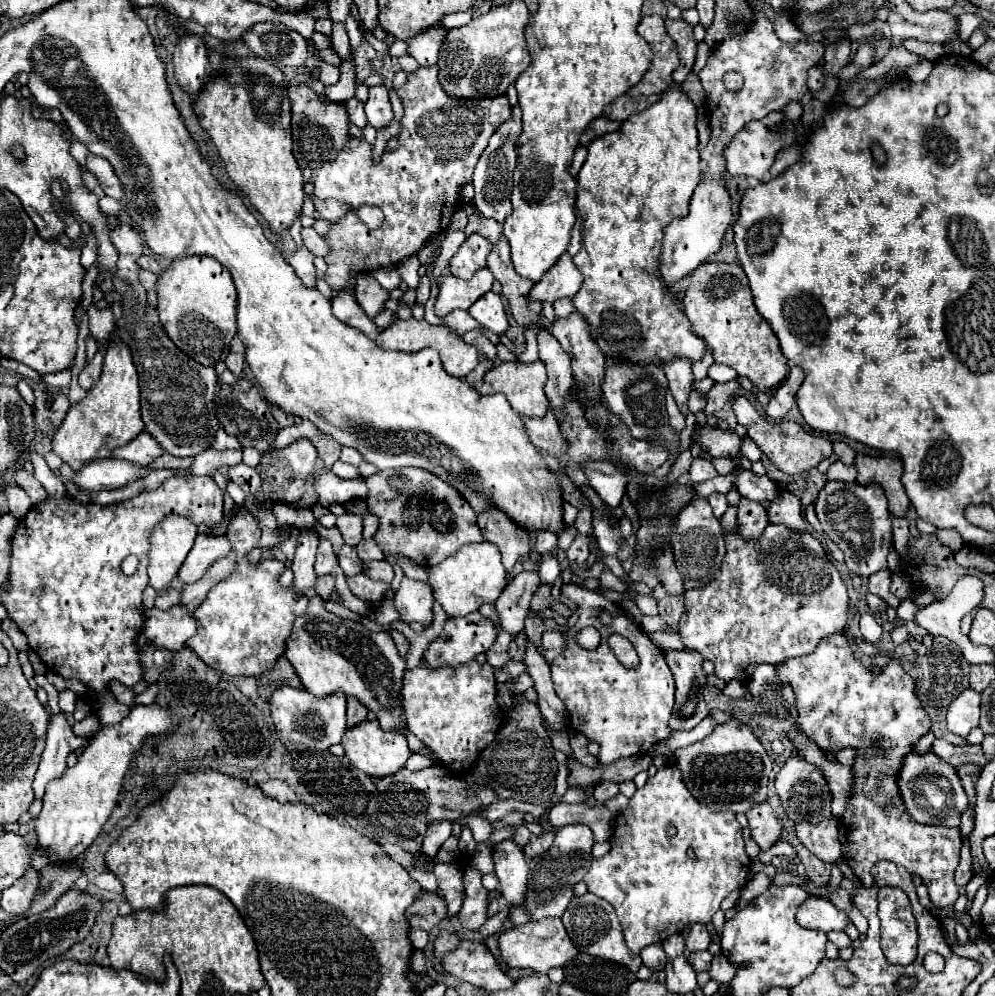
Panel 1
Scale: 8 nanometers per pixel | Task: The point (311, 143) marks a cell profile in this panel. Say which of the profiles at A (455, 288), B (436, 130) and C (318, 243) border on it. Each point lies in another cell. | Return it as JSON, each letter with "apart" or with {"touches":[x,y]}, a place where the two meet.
{"A":"apart","B":{"touches":[335,157]},"C":"apart"}

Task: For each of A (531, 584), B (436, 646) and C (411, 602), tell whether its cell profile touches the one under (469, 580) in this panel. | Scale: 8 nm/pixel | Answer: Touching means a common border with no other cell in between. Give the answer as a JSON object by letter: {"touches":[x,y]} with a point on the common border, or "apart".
{"A":{"touches":[500,593]},"B":{"touches":[464,615]},"C":{"touches":[431,591]}}

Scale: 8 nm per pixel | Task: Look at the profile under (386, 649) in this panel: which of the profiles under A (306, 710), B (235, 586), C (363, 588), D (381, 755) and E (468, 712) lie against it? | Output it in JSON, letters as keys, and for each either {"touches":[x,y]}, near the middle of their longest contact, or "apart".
{"A":{"touches":[324,696]},"B":{"touches":[292,625]},"C":"apart","D":{"touches":[388,730]},"E":{"touches":[403,702]}}

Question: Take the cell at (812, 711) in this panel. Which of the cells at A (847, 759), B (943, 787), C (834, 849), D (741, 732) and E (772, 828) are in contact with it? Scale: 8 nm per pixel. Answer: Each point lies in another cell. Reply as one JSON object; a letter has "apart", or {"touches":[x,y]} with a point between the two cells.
{"A":{"touches":[849,747]},"B":{"touches":[904,806]},"C":{"touches":[839,839]},"D":"apart","E":"apart"}

